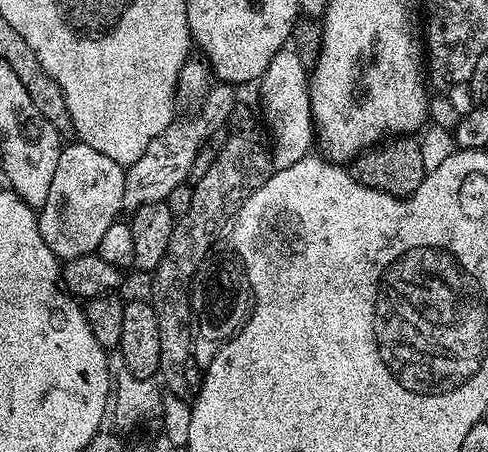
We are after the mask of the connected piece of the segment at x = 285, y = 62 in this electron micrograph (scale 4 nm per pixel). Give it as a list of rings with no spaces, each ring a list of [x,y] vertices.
[[[283,50],[276,54],[276,58],[272,58],[272,62],[268,62],[268,70],[264,70],[260,87],[262,108],[266,111],[267,122],[270,123],[268,136],[272,141],[273,167],[279,169],[293,166],[295,162],[300,162],[300,158],[311,155],[316,144],[308,69],[302,65],[293,50]]]

